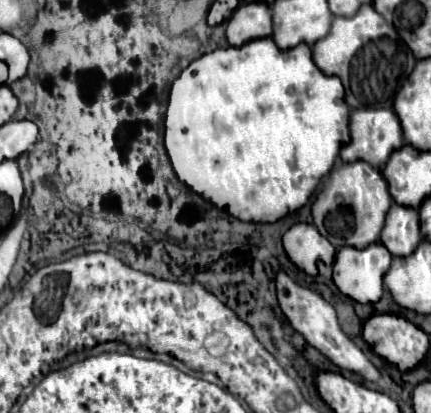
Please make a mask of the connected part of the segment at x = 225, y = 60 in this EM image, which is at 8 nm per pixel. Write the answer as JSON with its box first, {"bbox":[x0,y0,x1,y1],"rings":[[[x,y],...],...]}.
{"bbox":[165,37,349,223],"rings":[[[263,37],[257,41],[249,41],[249,45],[243,45],[241,49],[225,47],[215,49],[207,55],[201,55],[199,59],[191,61],[189,67],[181,71],[181,75],[171,85],[169,105],[165,113],[165,149],[171,159],[171,165],[179,177],[181,183],[185,183],[191,191],[199,193],[203,199],[211,201],[215,207],[225,209],[233,217],[241,221],[251,223],[275,223],[283,219],[285,215],[301,209],[311,193],[317,189],[319,181],[331,171],[335,157],[339,155],[339,149],[349,143],[349,105],[345,103],[345,91],[339,77],[329,77],[317,69],[311,57],[309,45],[301,43],[297,49],[277,49],[275,41],[271,37]]]}

